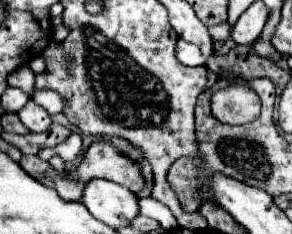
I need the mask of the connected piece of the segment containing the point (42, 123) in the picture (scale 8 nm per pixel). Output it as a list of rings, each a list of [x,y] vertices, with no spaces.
[[[32,99],[26,103],[26,107],[22,107],[22,109],[18,111],[18,117],[20,117],[20,121],[30,129],[30,133],[42,133],[42,131],[46,131],[46,129],[50,127],[50,123],[52,123],[50,115],[48,115],[40,105],[36,105]]]

